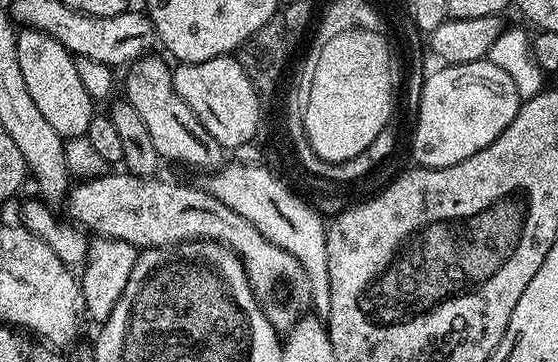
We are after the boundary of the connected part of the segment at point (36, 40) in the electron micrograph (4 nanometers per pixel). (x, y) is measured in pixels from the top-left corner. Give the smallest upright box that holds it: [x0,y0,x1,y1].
[17,28,95,138]

